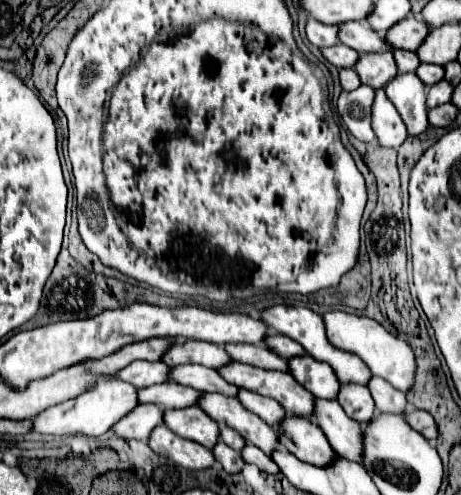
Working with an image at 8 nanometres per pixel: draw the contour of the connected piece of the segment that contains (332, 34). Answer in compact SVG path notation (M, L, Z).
M311 17L307 19L305 33L307 33L307 39L317 47L329 47L329 45L337 43L337 27L319 23L319 21L311 19Z

